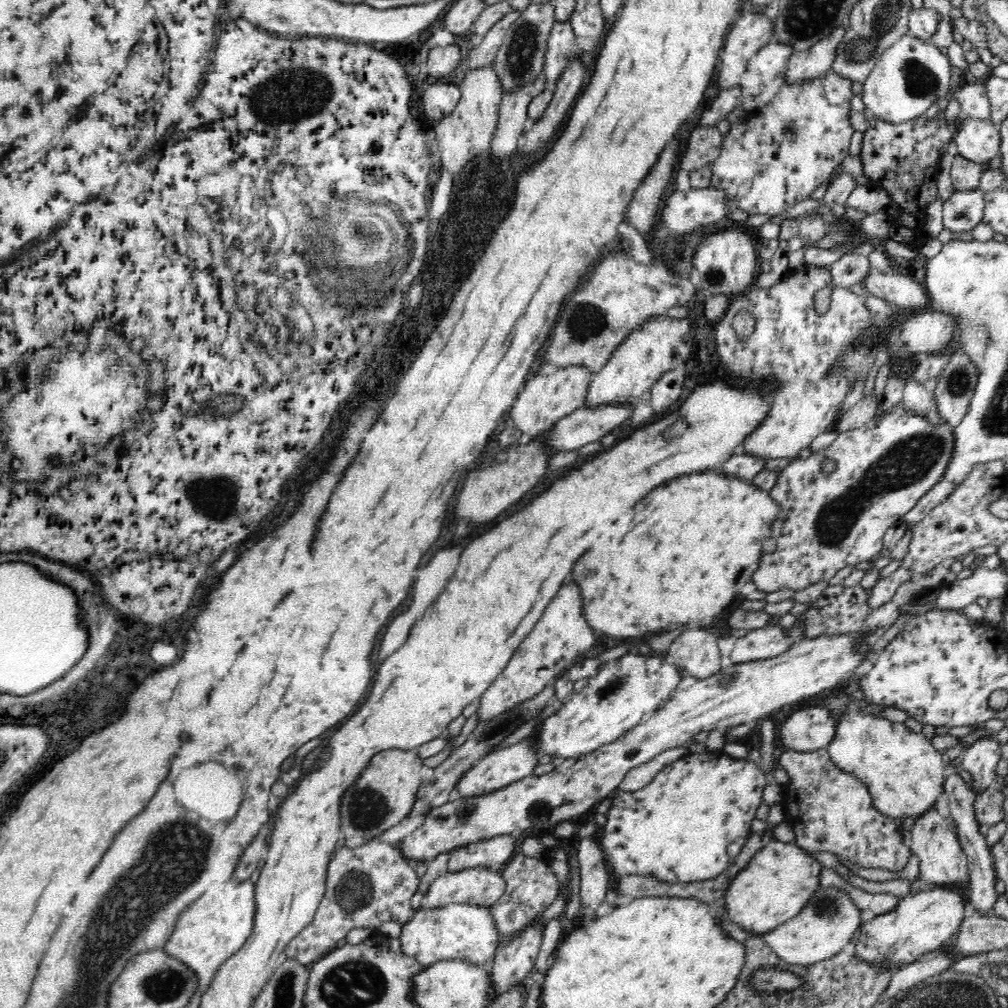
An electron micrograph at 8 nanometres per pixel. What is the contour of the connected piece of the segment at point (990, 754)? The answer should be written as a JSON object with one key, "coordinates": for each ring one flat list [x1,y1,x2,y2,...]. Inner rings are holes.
{"coordinates":[[991,732,988,737,976,740,959,758,959,768,972,775,972,791,978,794,988,788,996,776,996,764,1000,762,1000,744]]}

